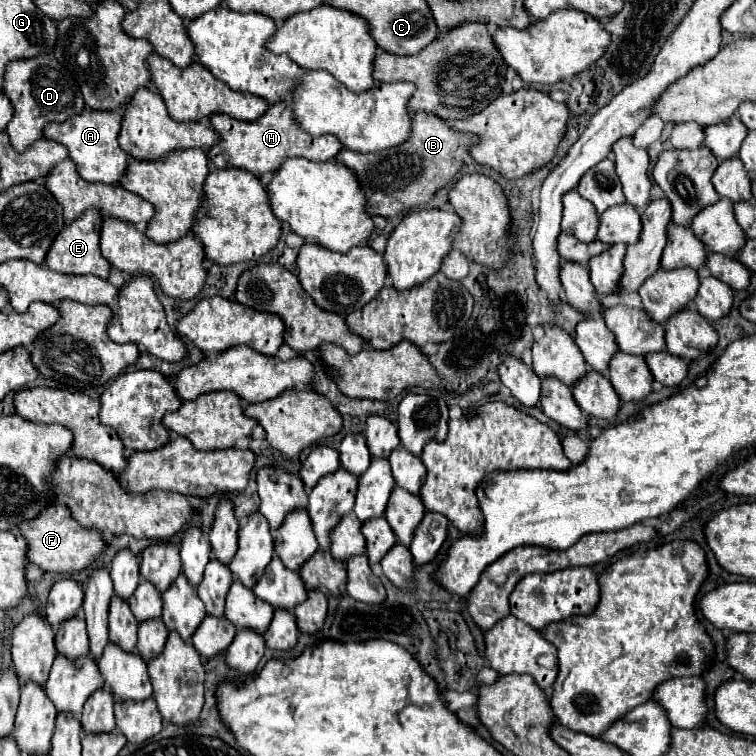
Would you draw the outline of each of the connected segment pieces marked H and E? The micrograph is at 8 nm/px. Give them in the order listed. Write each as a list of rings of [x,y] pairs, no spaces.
[[[284,102],[272,104],[268,112],[254,122],[242,122],[228,114],[212,114],[210,122],[222,138],[218,146],[208,150],[210,162],[216,168],[244,168],[254,176],[276,172],[288,158],[298,158],[298,156],[314,162],[328,162],[334,160],[336,154],[344,148],[340,138],[334,138],[334,134],[312,136],[306,130],[302,130],[292,114],[292,108],[286,106]]]
[[[98,208],[88,210],[82,214],[82,218],[70,222],[62,234],[54,240],[54,246],[50,246],[50,254],[46,256],[46,266],[54,272],[62,274],[94,274],[98,278],[110,276],[110,262],[100,254],[100,230],[102,230],[102,212]]]

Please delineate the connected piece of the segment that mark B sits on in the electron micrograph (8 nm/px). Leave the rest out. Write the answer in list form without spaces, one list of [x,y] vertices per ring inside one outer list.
[[[416,112],[412,116],[412,130],[412,138],[402,146],[382,150],[378,154],[360,154],[344,148],[336,158],[358,174],[362,190],[370,198],[372,216],[380,214],[386,218],[394,218],[400,214],[408,214],[416,206],[428,204],[434,194],[448,182],[452,182],[454,174],[462,170],[464,156],[470,152],[470,146],[480,142],[476,134],[458,132],[442,118],[426,112]]]

